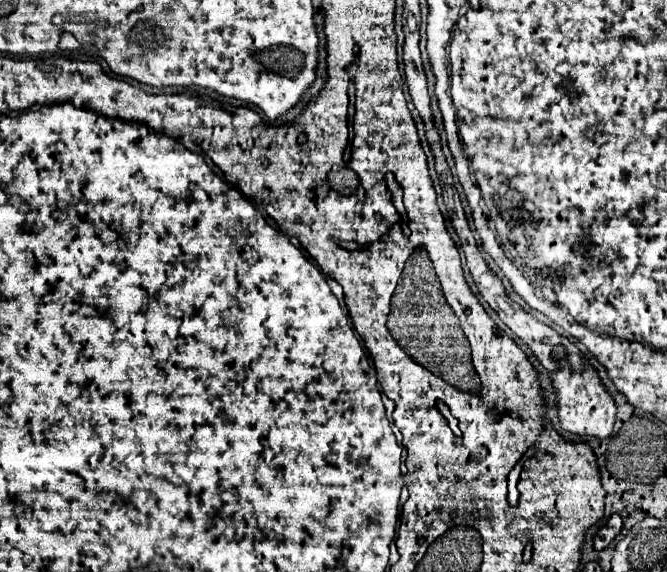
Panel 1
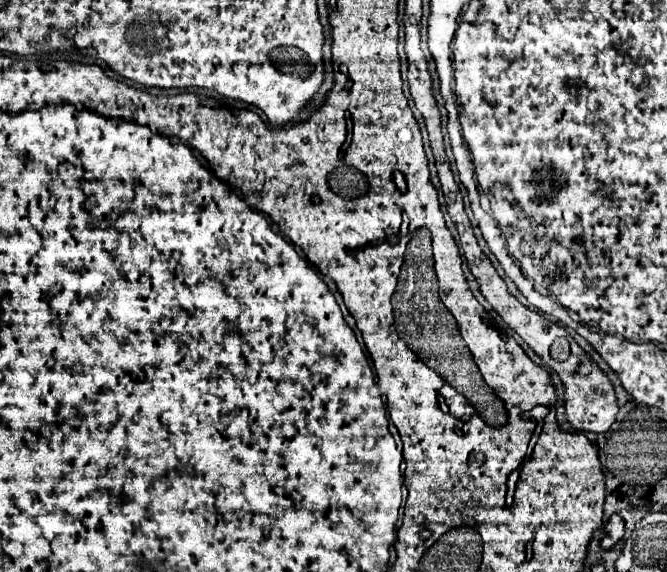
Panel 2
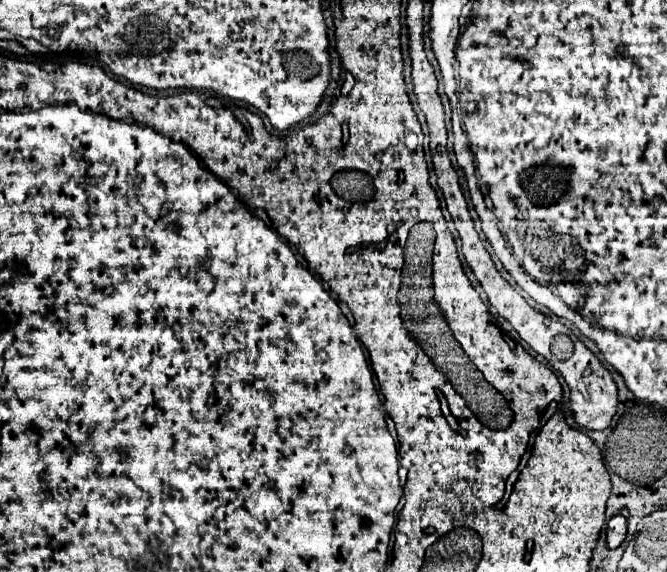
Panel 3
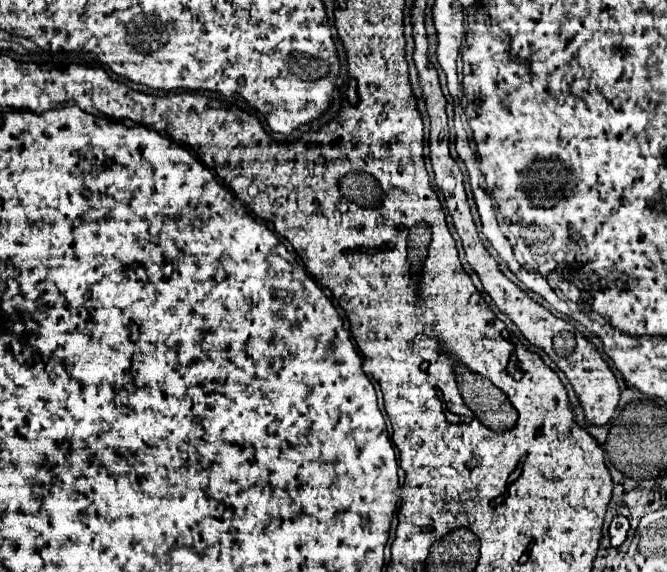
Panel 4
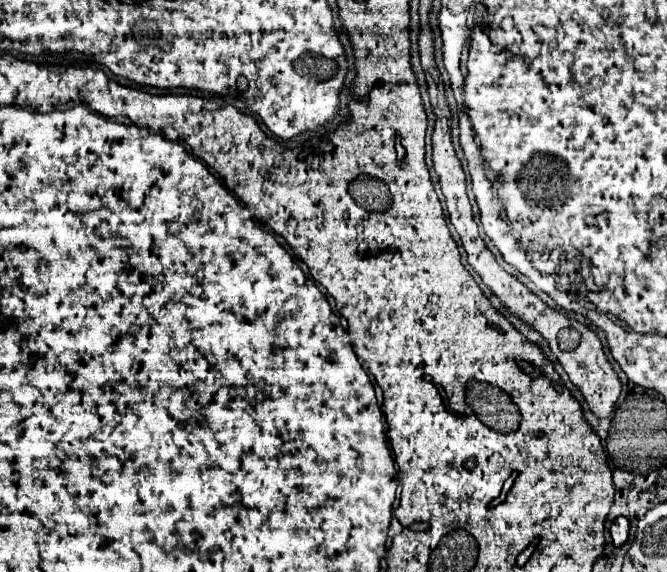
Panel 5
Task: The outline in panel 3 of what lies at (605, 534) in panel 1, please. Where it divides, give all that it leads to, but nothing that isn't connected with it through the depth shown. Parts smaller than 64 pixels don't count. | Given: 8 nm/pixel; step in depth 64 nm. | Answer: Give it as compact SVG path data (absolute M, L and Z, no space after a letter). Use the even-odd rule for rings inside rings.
M616 514L616 516L612 516L610 522L608 522L606 546L608 546L608 548L618 548L624 538L626 538L626 518L624 518L622 514Z

